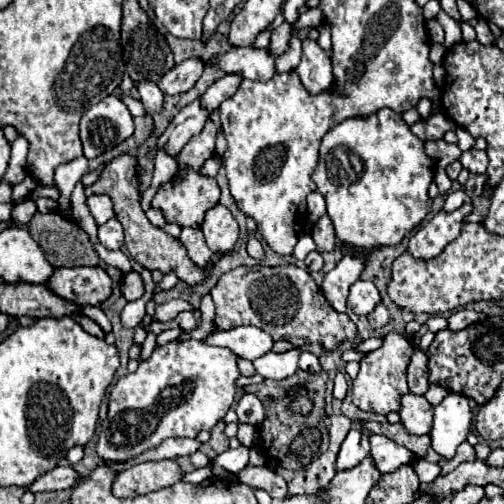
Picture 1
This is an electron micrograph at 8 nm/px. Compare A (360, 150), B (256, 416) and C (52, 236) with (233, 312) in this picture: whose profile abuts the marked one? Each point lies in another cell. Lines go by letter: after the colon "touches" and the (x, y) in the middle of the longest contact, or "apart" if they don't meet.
A: touches (328, 301)
B: apart
C: apart

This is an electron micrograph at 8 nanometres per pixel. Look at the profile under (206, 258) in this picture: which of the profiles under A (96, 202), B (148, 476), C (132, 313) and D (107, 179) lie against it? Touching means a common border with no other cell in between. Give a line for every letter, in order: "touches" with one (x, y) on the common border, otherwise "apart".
A: apart
B: apart
C: apart
D: touches (188, 255)

